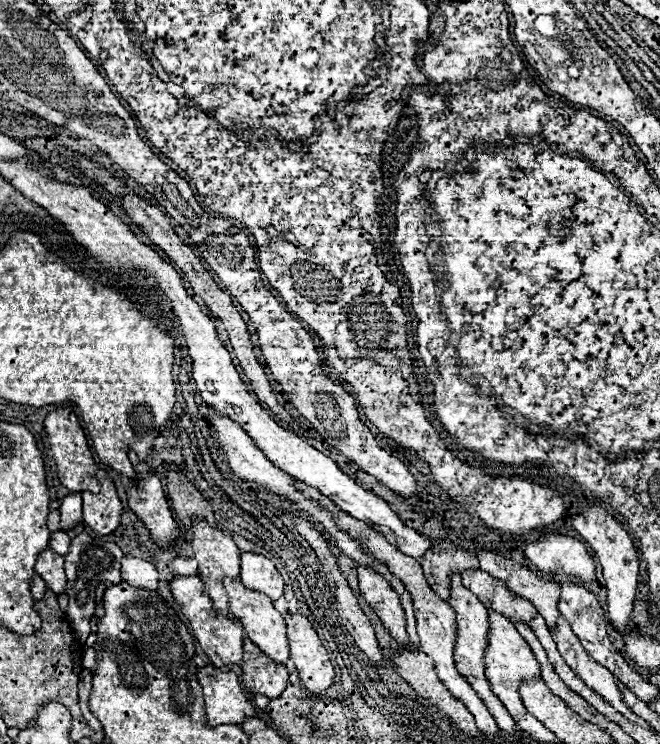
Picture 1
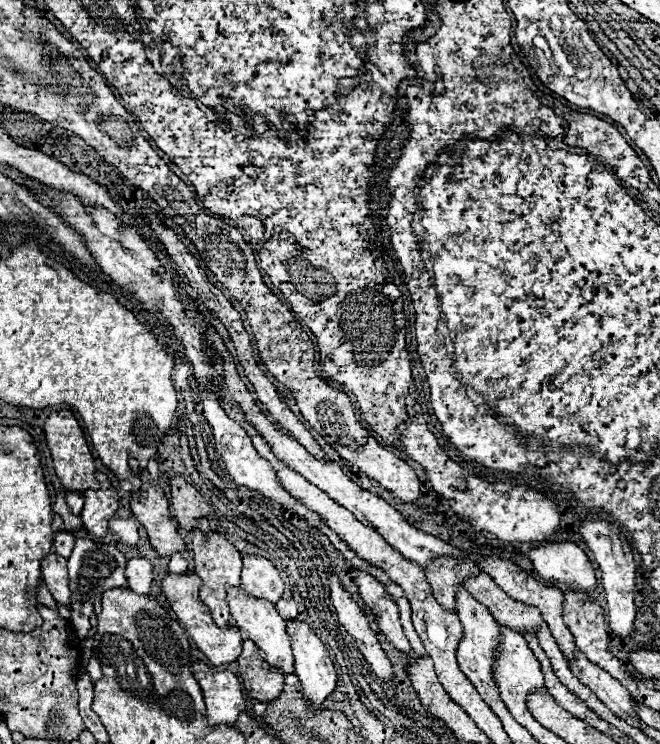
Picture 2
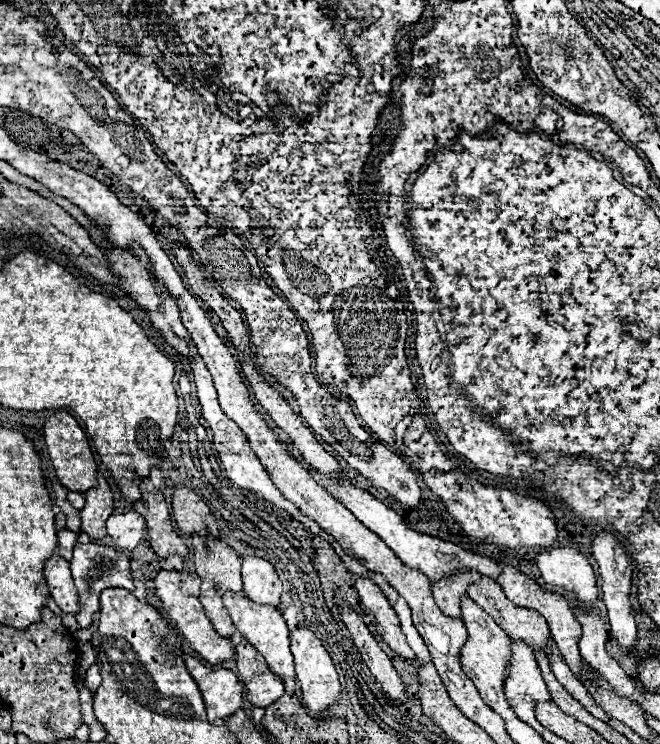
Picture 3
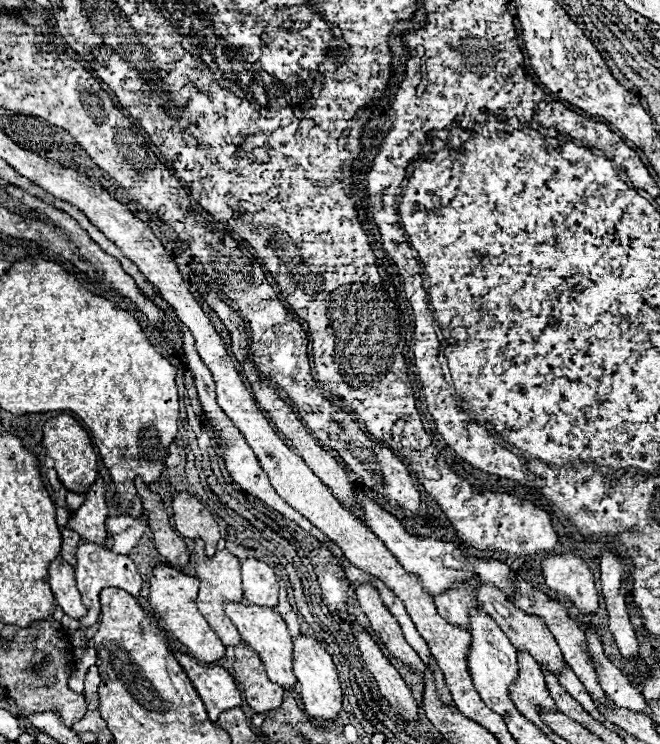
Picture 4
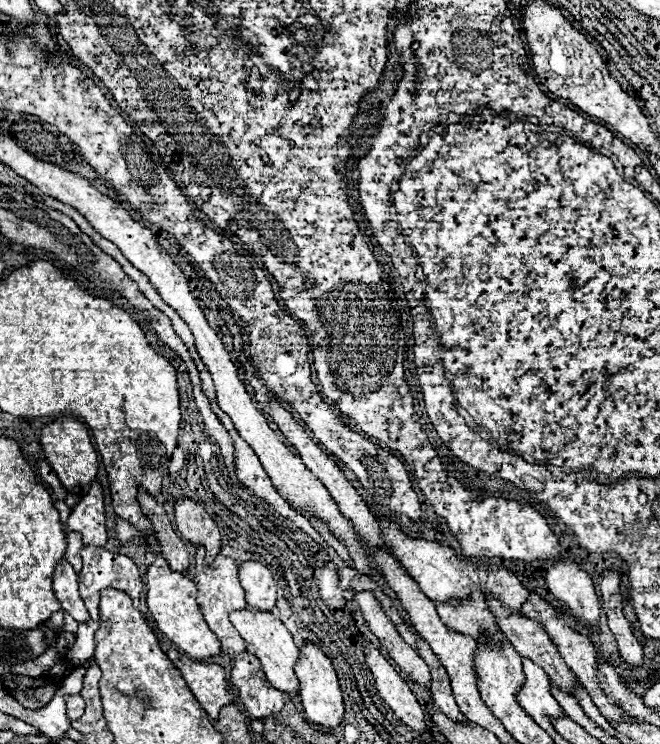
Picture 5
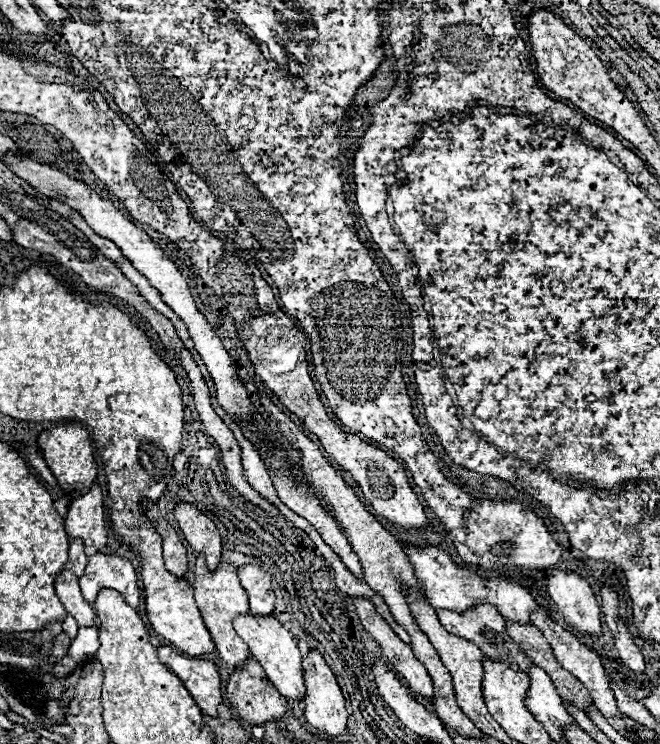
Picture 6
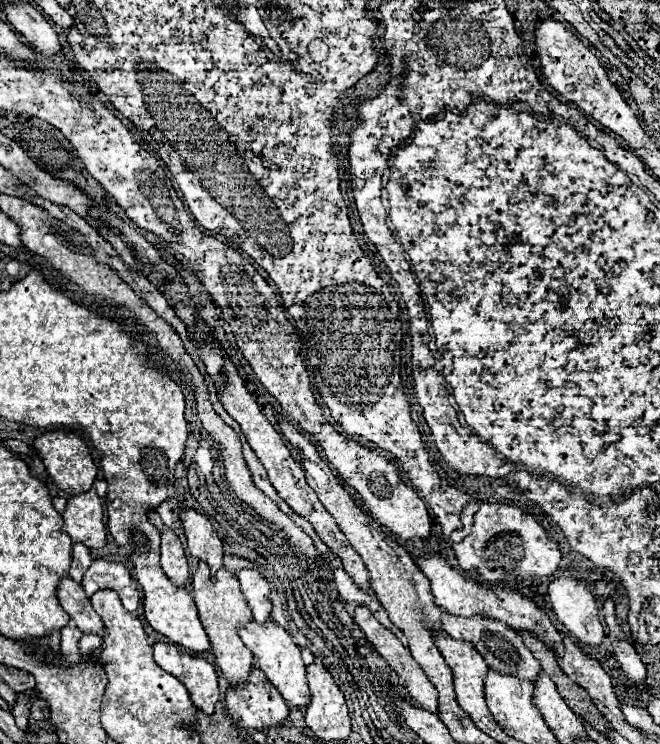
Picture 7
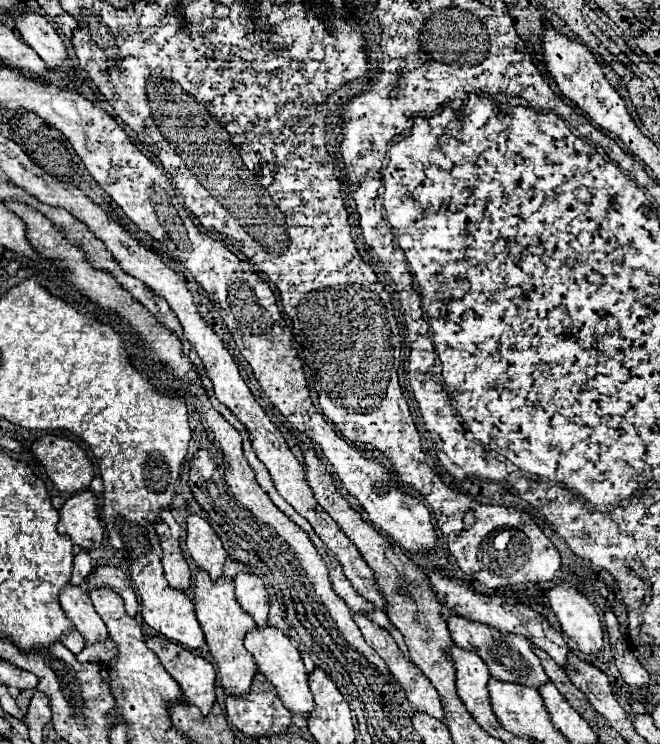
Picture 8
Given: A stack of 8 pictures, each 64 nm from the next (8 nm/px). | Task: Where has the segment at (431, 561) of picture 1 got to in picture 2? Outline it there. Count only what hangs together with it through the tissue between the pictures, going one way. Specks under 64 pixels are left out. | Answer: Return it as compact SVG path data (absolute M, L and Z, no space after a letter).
M450 556L436 558L426 566L426 578L432 584L434 598L446 610L456 610L454 594L458 586L466 580L466 576L476 576L480 572L478 564L470 564L468 560L452 560Z

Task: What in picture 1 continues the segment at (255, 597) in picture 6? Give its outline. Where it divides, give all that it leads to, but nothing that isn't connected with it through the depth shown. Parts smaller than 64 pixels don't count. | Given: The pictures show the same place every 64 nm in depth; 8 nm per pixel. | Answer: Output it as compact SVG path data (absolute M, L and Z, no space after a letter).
M242 552L240 554L240 580L246 588L264 592L272 600L278 600L284 594L284 580L278 574L276 566L262 554Z

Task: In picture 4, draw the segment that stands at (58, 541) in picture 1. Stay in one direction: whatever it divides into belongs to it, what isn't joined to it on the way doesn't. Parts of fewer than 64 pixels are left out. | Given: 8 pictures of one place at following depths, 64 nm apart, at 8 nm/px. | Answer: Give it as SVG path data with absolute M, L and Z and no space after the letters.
M70 528L62 530L62 552L60 554L72 566L76 566L76 548L78 548L78 542L80 542L80 536L74 530L70 530Z

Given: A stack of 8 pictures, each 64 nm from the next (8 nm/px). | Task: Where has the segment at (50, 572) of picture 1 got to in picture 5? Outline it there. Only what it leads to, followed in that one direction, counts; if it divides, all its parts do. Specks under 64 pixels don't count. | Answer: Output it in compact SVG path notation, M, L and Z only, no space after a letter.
M60 560L52 574L52 588L62 604L62 610L68 612L74 620L86 622L90 618L84 602L78 596L78 574L72 570L72 566L66 560Z

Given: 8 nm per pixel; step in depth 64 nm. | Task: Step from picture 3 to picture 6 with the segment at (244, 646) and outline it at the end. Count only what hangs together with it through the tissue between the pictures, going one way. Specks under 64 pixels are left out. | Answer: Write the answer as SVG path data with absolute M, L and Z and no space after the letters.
M254 658L244 660L244 664L230 674L226 694L228 704L250 724L276 720L288 710L286 698L266 680L262 666Z

